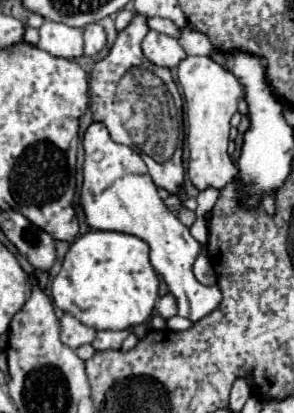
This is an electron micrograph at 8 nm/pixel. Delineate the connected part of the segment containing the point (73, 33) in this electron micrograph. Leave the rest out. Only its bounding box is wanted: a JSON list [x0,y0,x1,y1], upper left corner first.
[36,21,82,59]

